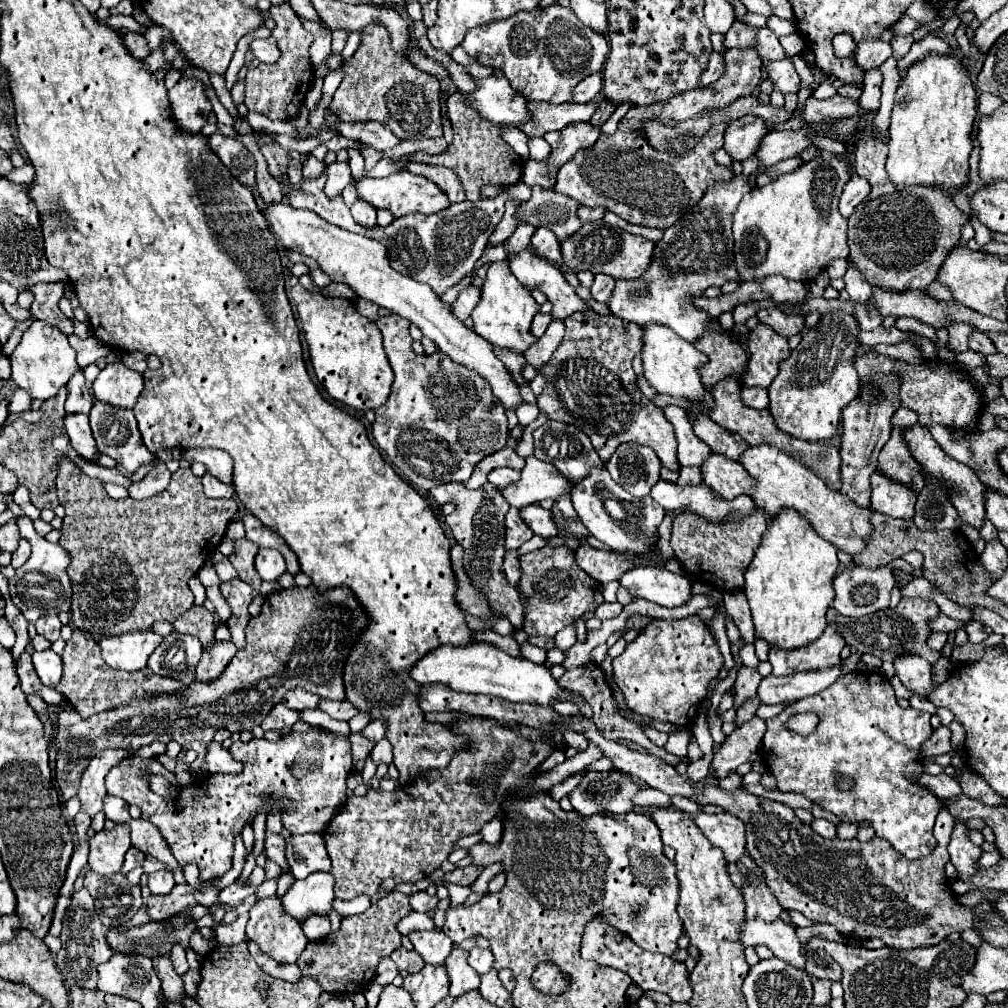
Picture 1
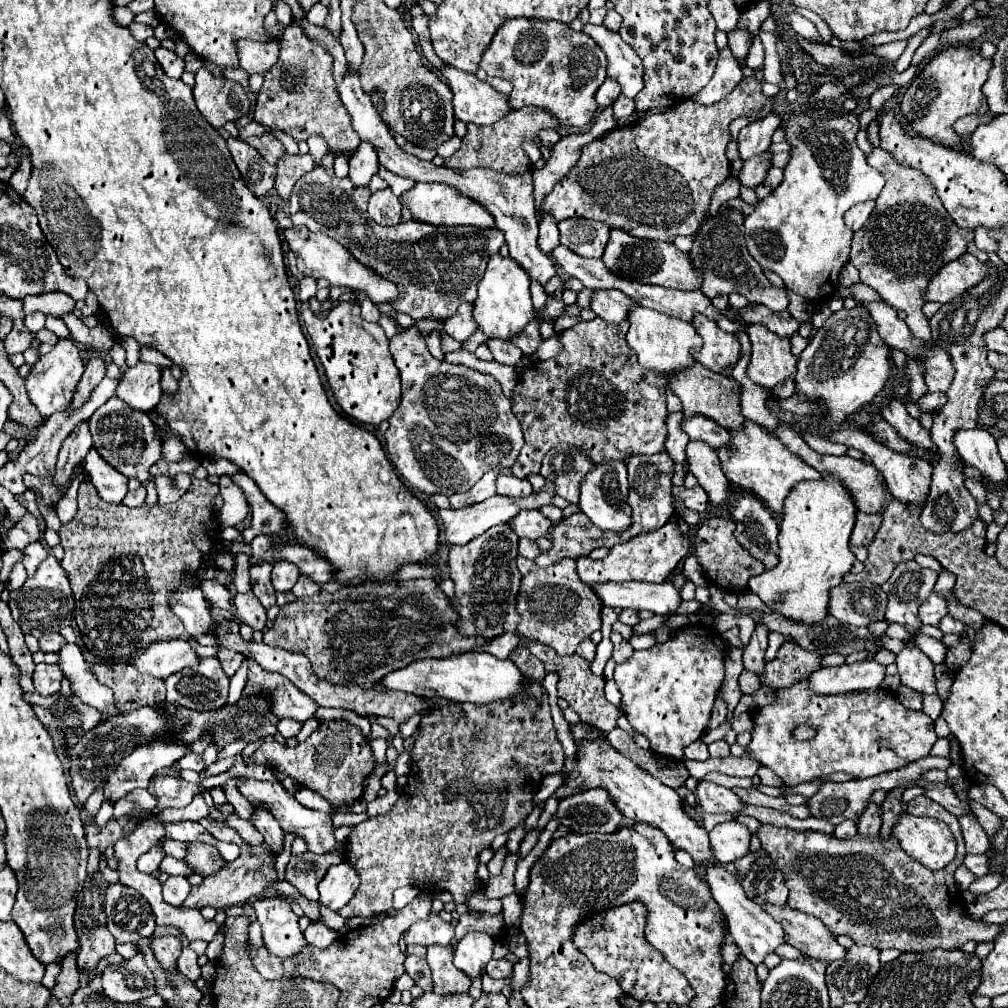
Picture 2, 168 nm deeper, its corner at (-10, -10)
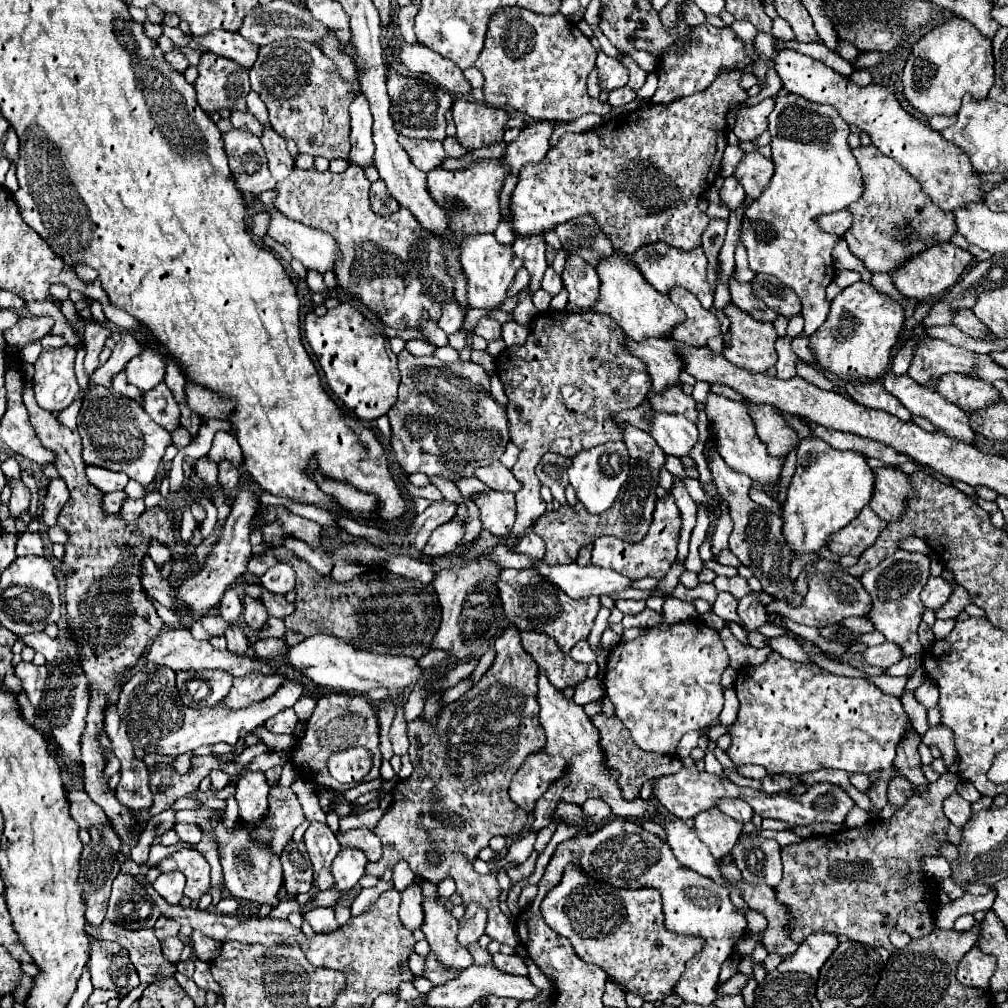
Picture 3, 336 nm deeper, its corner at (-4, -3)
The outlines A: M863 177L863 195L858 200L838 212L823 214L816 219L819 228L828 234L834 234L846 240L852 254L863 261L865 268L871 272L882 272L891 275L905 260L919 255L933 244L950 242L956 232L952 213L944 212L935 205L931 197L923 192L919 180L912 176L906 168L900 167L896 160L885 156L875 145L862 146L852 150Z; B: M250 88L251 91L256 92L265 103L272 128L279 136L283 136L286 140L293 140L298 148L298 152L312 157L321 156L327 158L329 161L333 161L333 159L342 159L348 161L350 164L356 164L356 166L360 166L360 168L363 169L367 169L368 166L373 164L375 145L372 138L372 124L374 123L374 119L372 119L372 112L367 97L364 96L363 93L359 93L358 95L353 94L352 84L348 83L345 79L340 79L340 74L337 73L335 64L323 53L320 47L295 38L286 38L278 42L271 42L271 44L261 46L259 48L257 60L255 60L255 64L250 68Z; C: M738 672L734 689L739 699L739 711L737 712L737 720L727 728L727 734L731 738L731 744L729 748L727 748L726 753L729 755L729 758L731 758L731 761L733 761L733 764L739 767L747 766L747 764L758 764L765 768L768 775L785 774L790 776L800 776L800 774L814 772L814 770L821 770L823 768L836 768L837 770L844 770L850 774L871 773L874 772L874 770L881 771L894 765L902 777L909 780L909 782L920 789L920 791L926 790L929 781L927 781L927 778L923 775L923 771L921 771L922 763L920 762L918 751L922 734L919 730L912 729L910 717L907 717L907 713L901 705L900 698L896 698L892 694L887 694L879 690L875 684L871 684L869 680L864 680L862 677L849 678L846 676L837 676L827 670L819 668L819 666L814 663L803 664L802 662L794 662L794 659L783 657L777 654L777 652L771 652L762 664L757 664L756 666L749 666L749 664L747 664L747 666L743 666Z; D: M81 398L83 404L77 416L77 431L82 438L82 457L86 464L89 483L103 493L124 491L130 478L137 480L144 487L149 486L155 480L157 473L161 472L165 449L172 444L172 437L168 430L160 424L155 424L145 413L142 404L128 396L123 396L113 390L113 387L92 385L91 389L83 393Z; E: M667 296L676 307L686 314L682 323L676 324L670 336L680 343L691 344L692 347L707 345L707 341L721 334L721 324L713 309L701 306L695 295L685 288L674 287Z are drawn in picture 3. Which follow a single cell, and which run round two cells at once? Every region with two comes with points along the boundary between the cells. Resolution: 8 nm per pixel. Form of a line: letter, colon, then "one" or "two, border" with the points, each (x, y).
A: two, border (845, 208), (852, 216), (852, 219), (842, 237)
B: two, border (356, 95), (347, 108), (350, 142), (349, 161)
C: two, border (911, 729), (899, 740), (893, 764)
D: two, border (86, 465), (99, 465), (112, 471), (122, 471), (129, 479)
E: one

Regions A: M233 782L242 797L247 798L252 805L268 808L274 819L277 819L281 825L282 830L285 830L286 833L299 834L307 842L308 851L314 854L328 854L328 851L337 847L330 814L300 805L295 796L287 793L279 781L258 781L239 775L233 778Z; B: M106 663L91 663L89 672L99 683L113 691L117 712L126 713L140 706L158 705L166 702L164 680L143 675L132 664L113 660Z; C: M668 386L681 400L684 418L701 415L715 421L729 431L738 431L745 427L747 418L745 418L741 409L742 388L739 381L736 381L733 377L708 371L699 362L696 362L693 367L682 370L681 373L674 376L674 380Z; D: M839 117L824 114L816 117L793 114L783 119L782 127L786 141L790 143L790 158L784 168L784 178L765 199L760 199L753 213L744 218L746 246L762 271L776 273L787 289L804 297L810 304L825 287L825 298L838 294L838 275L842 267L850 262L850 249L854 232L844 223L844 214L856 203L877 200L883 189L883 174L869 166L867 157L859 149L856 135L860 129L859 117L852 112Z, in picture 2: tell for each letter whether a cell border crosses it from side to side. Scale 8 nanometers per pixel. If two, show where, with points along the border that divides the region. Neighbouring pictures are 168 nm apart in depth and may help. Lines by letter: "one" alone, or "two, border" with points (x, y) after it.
A: one
B: one
C: one
D: one

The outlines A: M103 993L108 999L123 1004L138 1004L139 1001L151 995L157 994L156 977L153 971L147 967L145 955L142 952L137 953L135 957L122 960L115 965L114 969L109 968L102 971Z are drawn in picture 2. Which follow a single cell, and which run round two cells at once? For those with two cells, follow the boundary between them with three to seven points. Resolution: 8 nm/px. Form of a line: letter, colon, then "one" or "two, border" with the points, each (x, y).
A: one

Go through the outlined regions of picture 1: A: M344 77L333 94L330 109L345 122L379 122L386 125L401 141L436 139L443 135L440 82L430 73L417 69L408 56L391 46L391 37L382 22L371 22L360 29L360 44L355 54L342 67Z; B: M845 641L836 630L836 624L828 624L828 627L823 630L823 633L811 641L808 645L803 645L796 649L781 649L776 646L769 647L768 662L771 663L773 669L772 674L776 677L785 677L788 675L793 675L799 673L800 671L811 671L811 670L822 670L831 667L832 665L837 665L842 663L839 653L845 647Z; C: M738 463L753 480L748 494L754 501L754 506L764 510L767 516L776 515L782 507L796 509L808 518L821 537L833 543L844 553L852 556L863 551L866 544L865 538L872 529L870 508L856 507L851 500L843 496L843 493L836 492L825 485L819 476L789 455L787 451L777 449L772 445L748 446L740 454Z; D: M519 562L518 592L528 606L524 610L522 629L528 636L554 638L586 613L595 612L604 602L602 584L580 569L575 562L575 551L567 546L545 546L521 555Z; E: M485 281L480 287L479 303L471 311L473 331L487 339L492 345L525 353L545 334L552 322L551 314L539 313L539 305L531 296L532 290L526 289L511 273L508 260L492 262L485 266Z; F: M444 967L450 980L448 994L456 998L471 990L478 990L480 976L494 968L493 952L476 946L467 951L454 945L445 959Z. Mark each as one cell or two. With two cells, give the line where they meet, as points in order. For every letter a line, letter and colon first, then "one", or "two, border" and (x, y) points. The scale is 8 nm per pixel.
A: one
B: one
C: one
D: one
E: two, border (537, 311), (532, 317), (529, 327), (531, 334), (538, 339)
F: two, border (470, 951), (467, 962), (479, 976)

